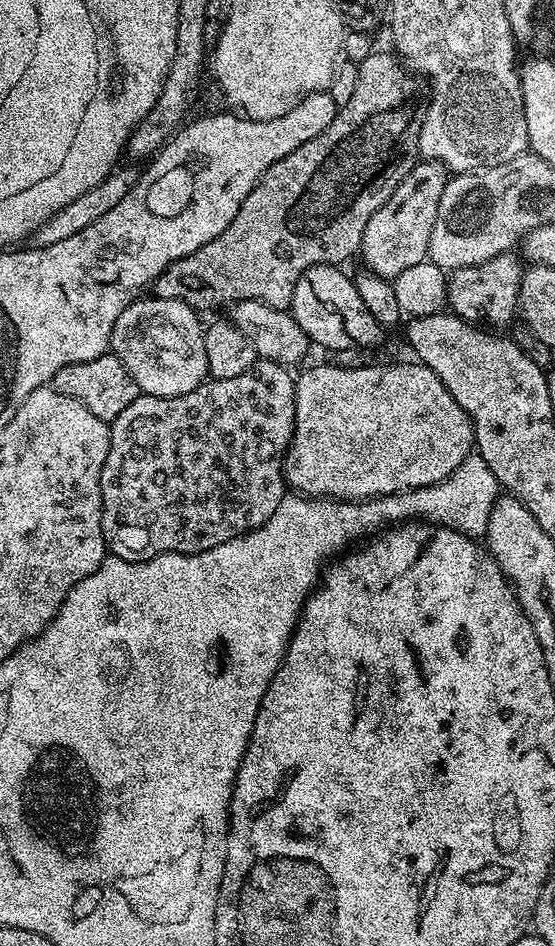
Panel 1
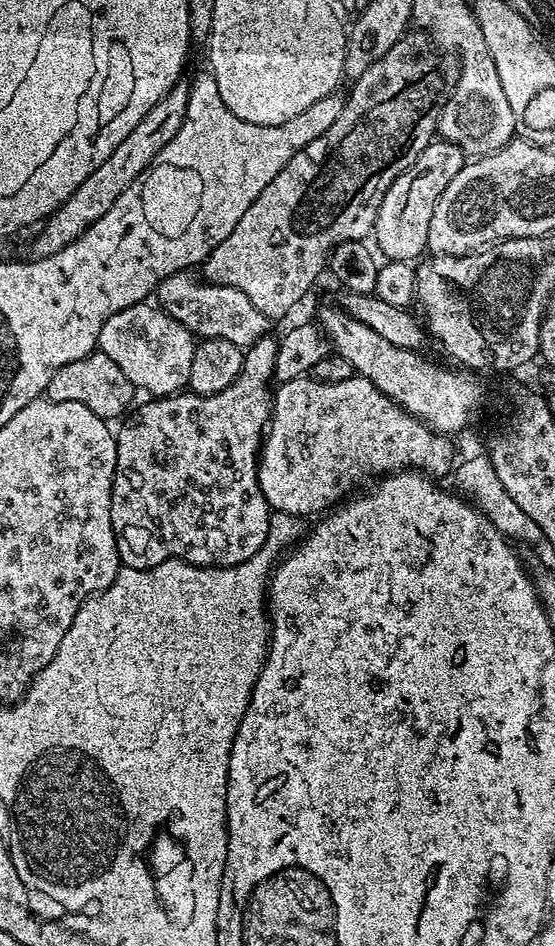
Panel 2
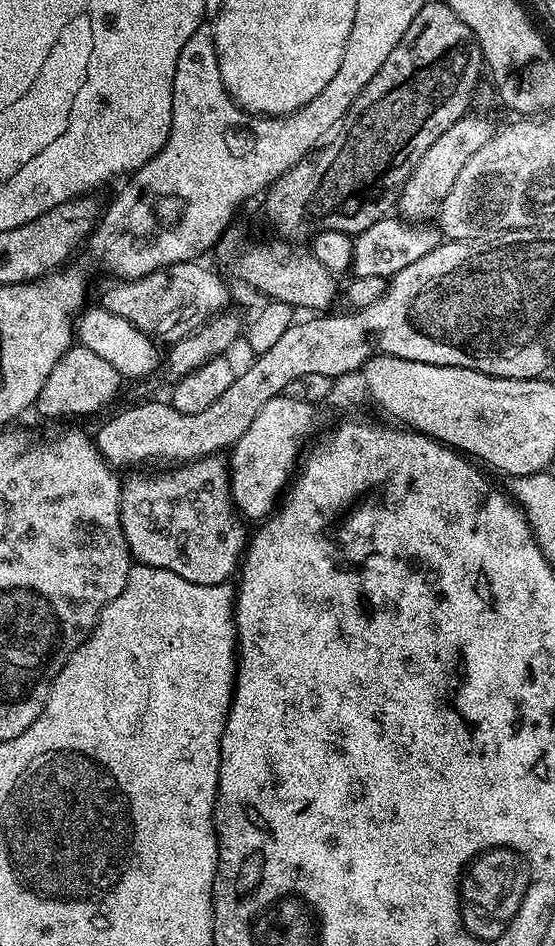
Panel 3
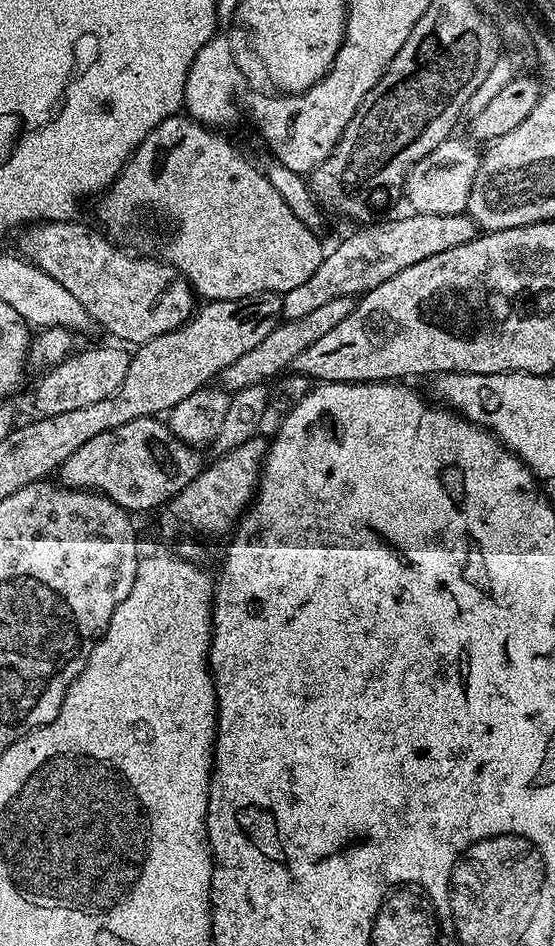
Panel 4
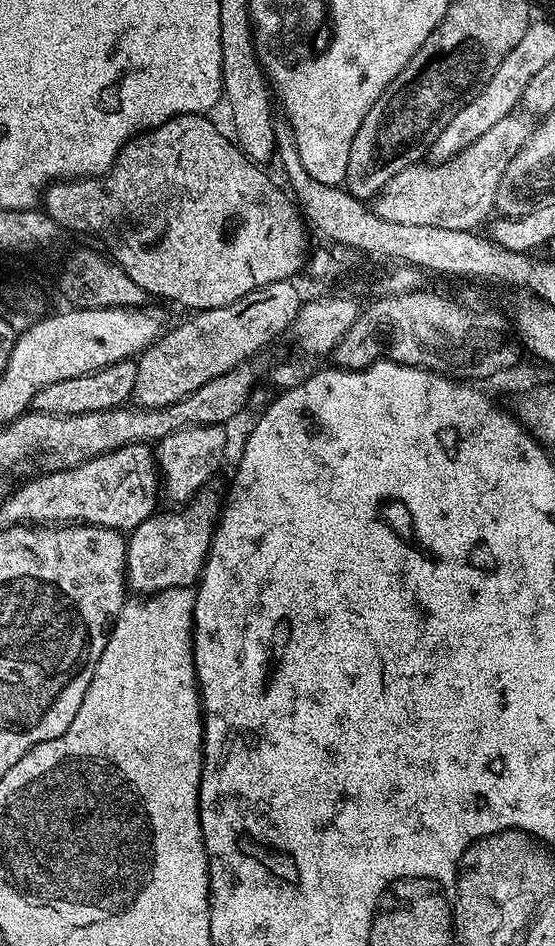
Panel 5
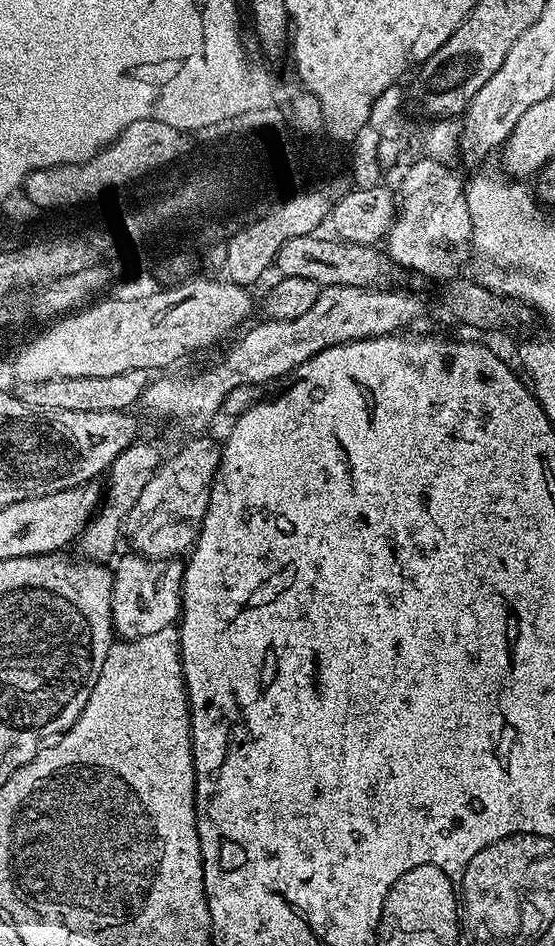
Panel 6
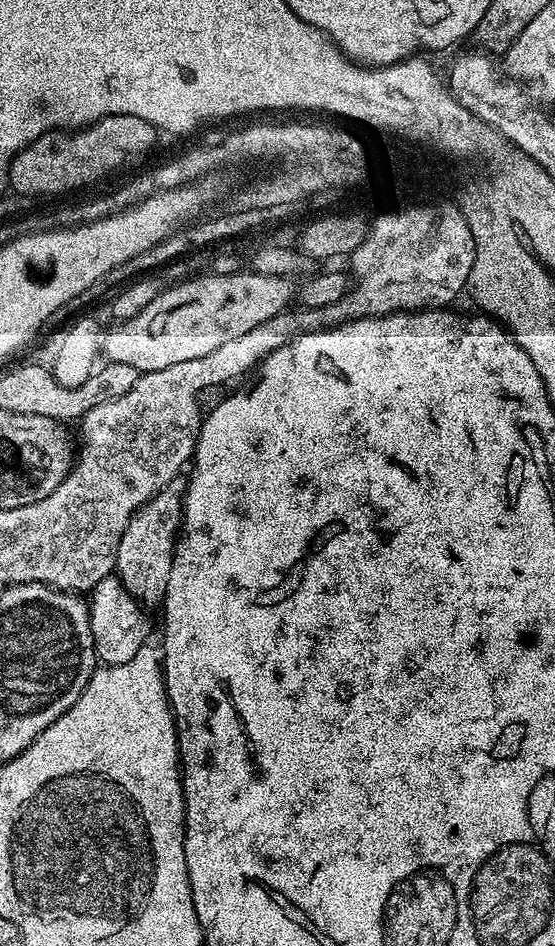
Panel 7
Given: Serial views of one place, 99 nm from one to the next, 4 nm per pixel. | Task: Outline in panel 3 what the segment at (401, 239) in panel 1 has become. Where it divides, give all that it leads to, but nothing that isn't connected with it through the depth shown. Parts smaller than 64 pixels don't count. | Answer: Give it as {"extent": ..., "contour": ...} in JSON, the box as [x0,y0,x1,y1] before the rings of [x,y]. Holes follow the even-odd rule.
{"extent":[398,114,494,221],"contour":[[[466,114],[458,122],[454,122],[454,126],[450,126],[450,130],[446,130],[446,134],[442,134],[442,138],[438,138],[438,142],[434,142],[434,146],[430,146],[426,154],[422,154],[418,166],[414,166],[398,197],[398,212],[405,221],[431,221],[439,213],[446,194],[450,194],[450,186],[454,186],[458,174],[462,174],[462,166],[470,162],[470,158],[481,146],[490,142],[494,124],[484,116],[472,115]]]}

